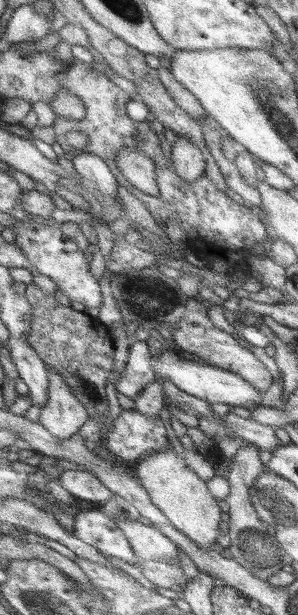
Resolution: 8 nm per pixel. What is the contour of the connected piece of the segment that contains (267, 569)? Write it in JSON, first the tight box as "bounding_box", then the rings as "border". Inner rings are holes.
{"bounding_box":[224,443,282,581],"border":[[[252,443],[241,447],[233,456],[231,472],[227,479],[231,489],[228,498],[225,500],[229,506],[228,534],[231,545],[224,552],[228,557],[241,563],[244,568],[248,568],[258,579],[268,581],[274,574],[278,574],[278,571],[282,568],[282,558],[279,554],[279,547],[266,530],[266,523],[256,512],[252,502],[252,494],[250,494],[252,485],[256,483],[258,477],[264,474],[266,464],[264,465],[262,459],[260,459],[260,449]]]}

